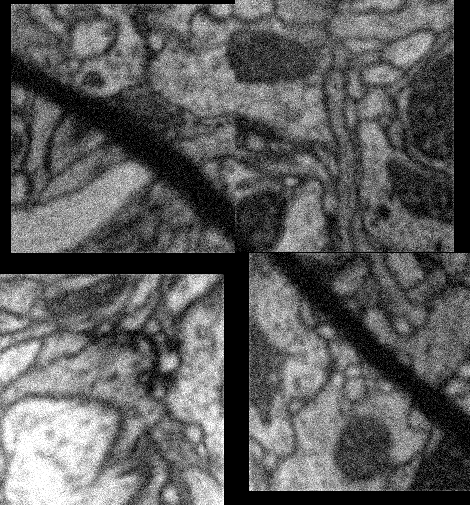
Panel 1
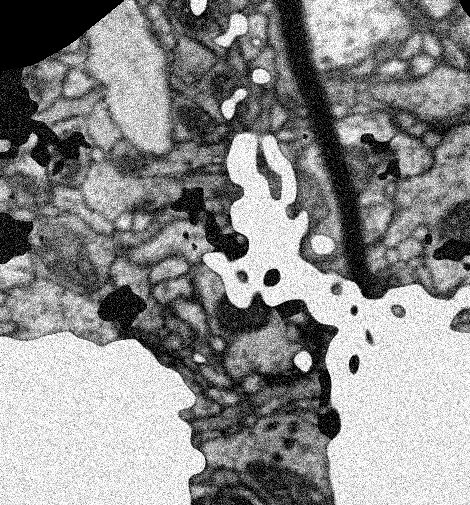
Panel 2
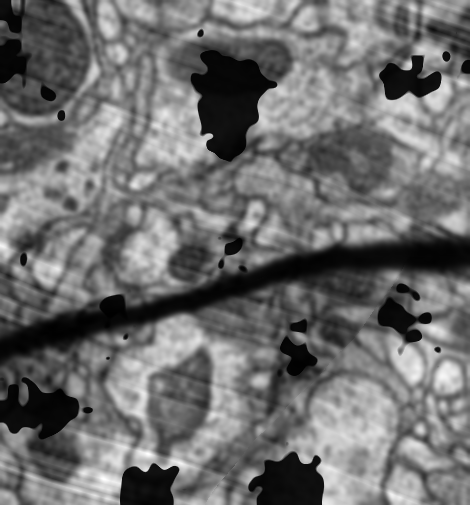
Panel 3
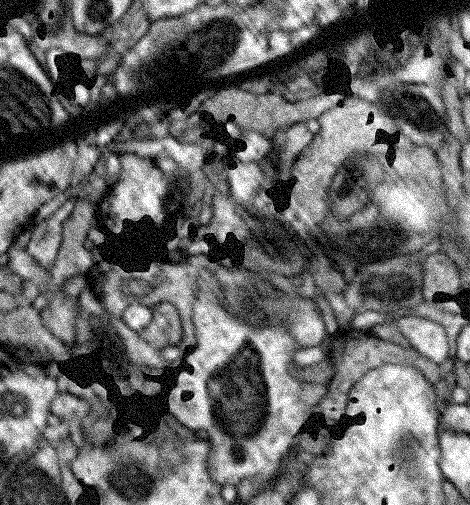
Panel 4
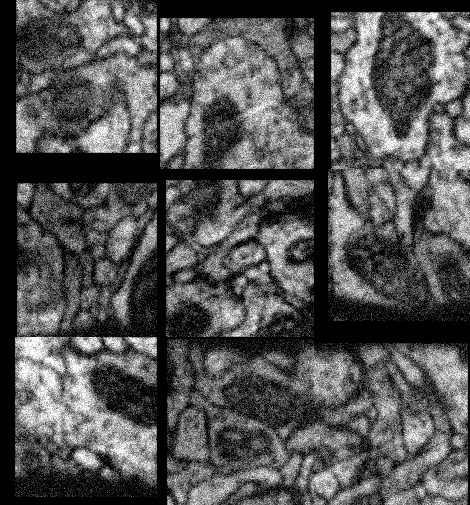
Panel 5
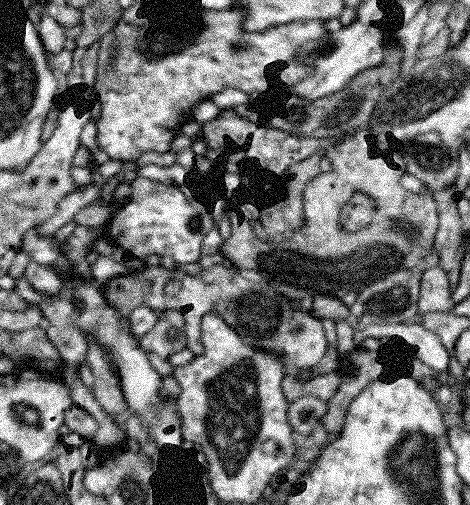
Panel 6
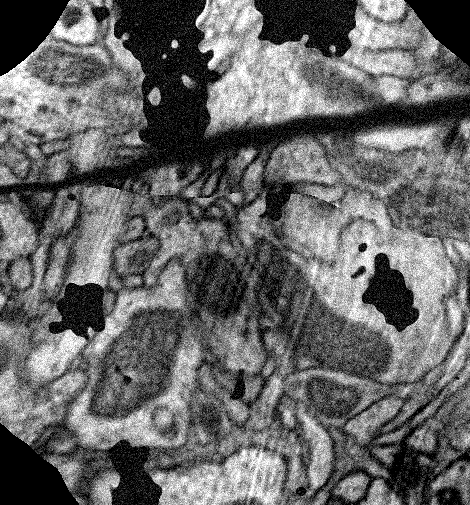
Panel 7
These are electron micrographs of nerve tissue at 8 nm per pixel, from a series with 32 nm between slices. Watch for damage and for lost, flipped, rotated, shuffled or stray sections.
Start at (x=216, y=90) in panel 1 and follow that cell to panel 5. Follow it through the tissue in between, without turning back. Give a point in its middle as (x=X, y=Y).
(x=149, y=419)

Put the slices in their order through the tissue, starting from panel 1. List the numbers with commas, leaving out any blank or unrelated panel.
1, 2, 3, 4, 5, 6, 7

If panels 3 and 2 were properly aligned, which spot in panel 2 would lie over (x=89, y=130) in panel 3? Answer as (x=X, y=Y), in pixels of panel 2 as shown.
(x=235, y=460)

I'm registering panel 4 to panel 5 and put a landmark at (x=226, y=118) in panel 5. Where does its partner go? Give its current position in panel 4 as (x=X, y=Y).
(x=402, y=446)

